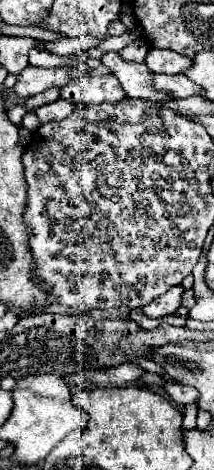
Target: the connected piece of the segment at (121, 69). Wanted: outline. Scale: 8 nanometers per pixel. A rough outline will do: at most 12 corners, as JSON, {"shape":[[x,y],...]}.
{"shape":[[107,53],[101,63],[121,81],[127,97],[173,101],[175,95],[153,87],[145,63]]}

